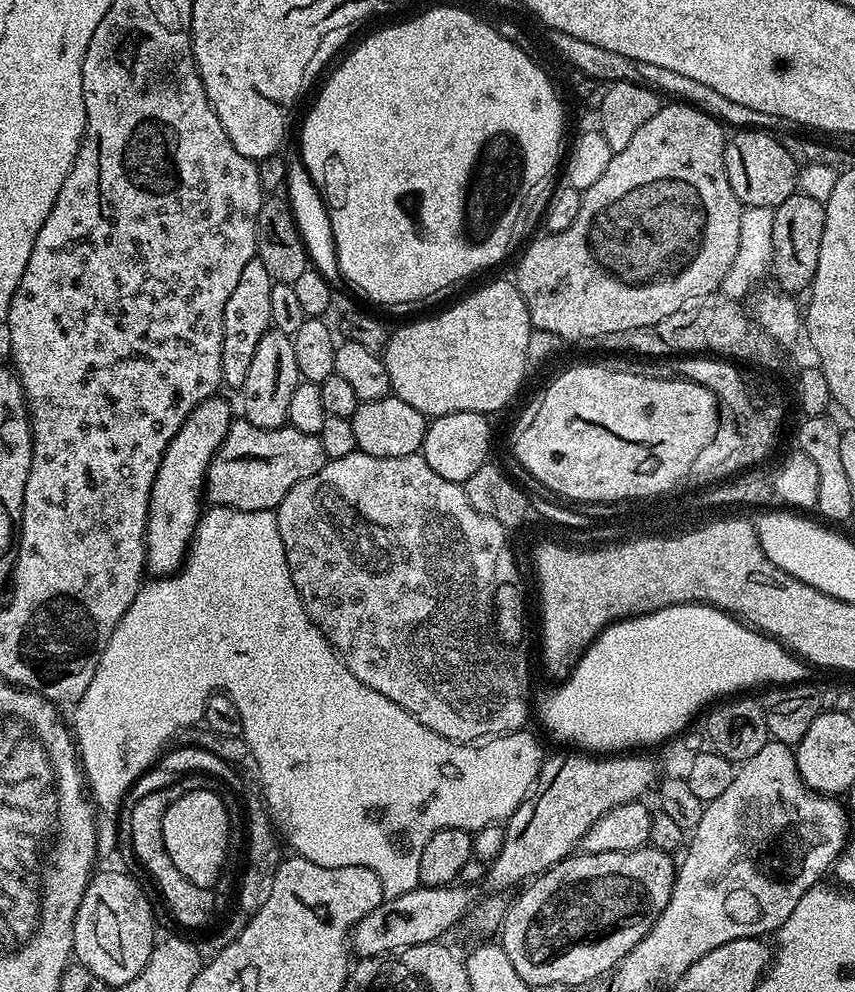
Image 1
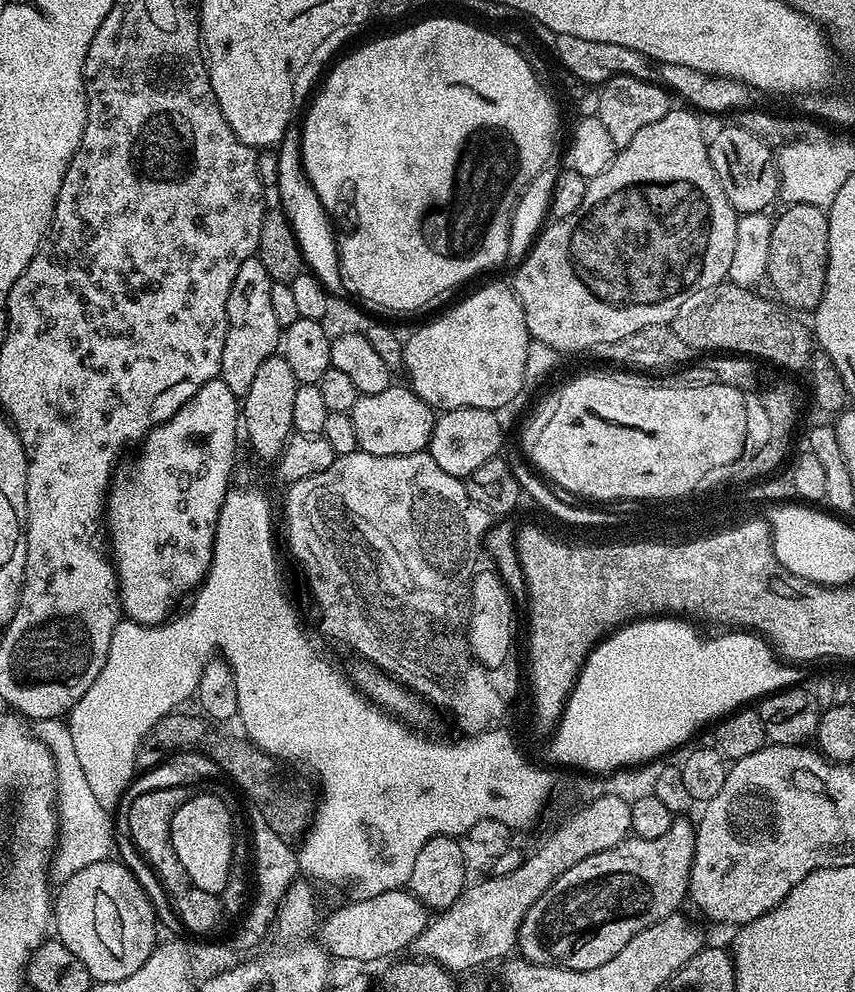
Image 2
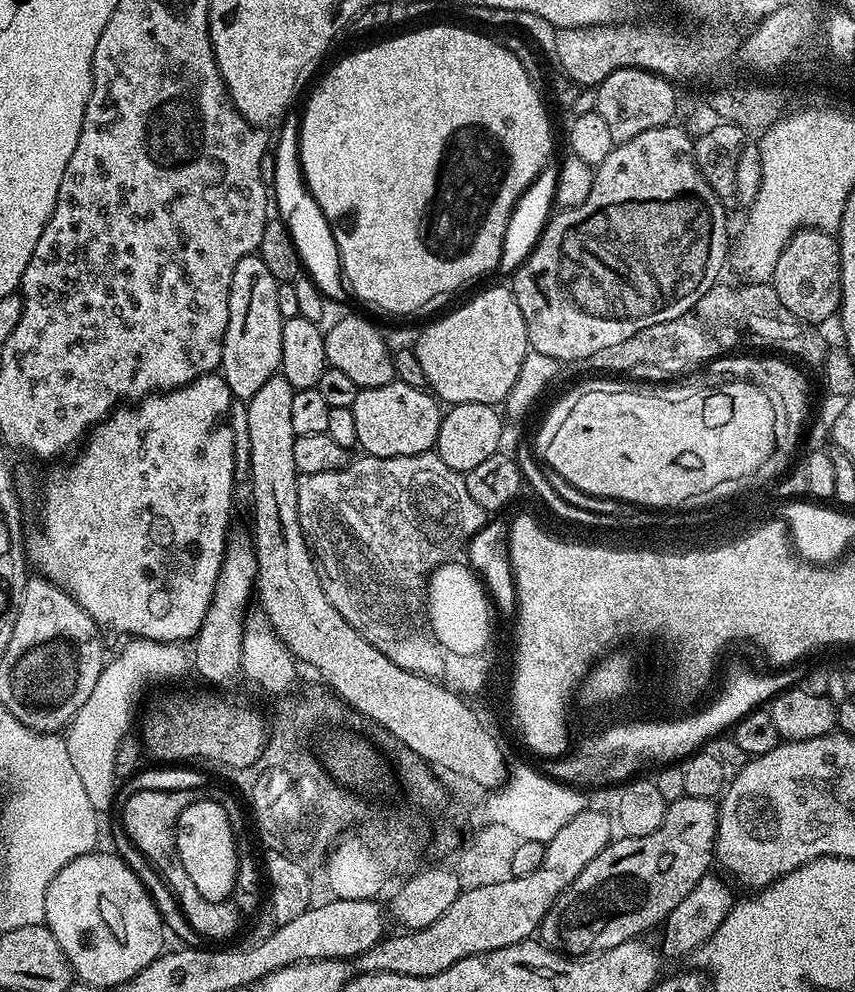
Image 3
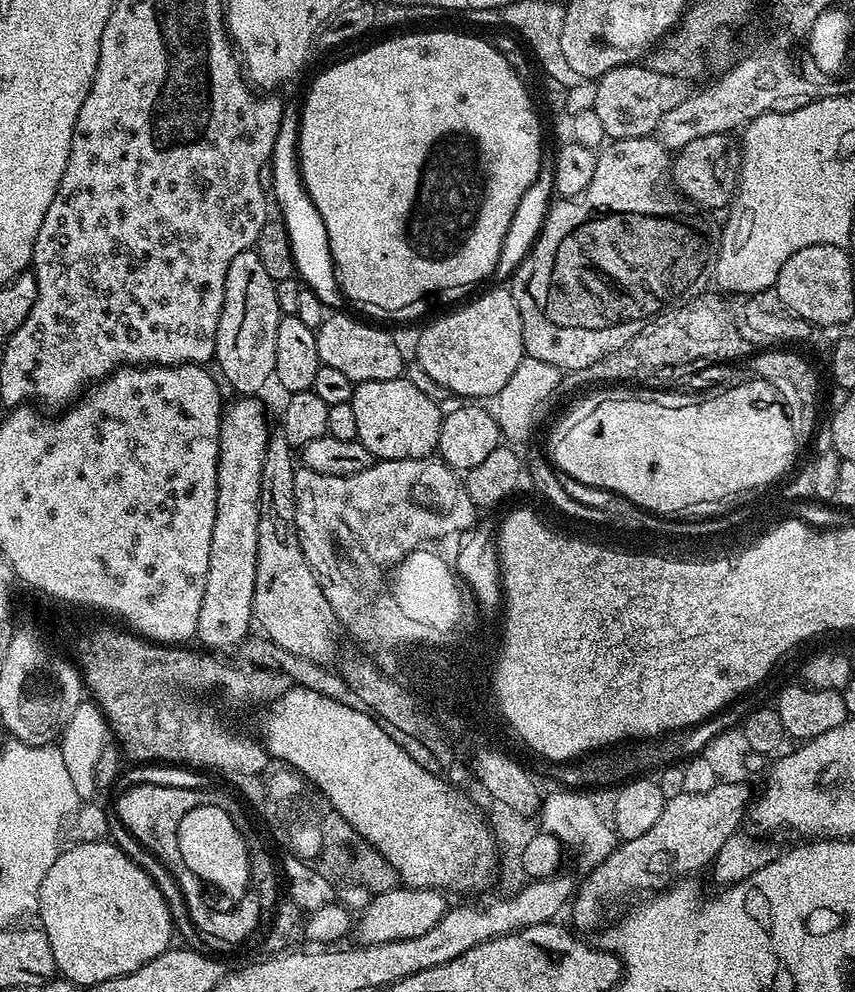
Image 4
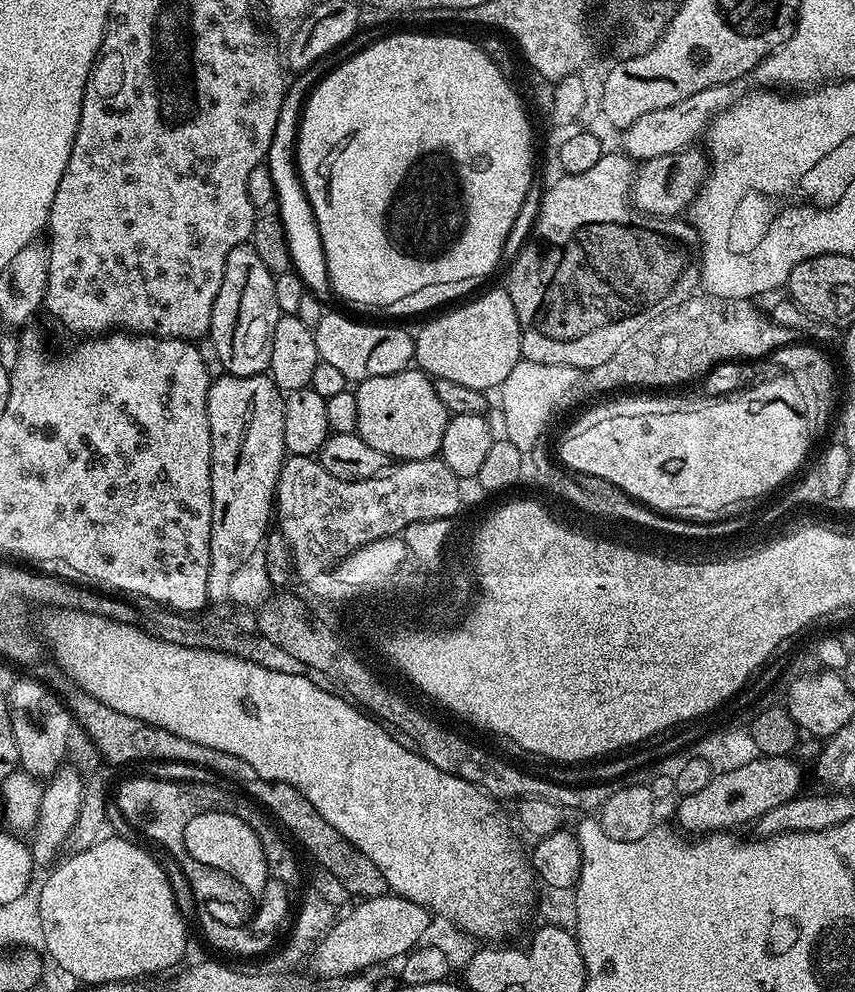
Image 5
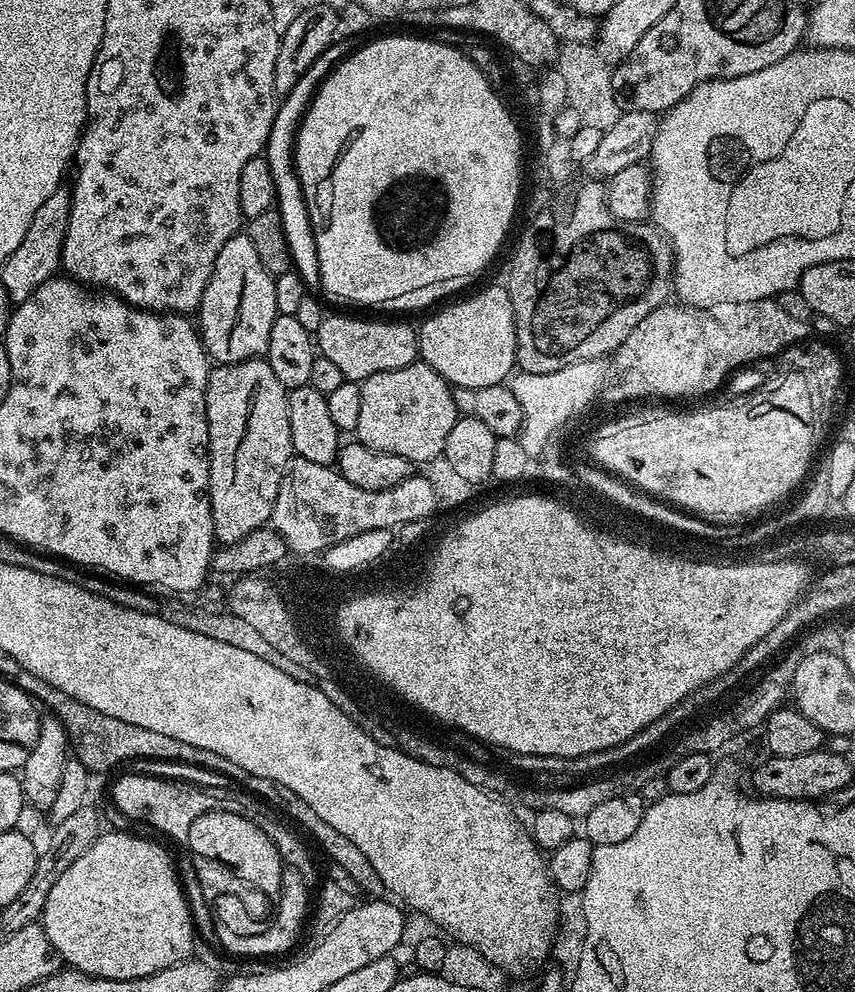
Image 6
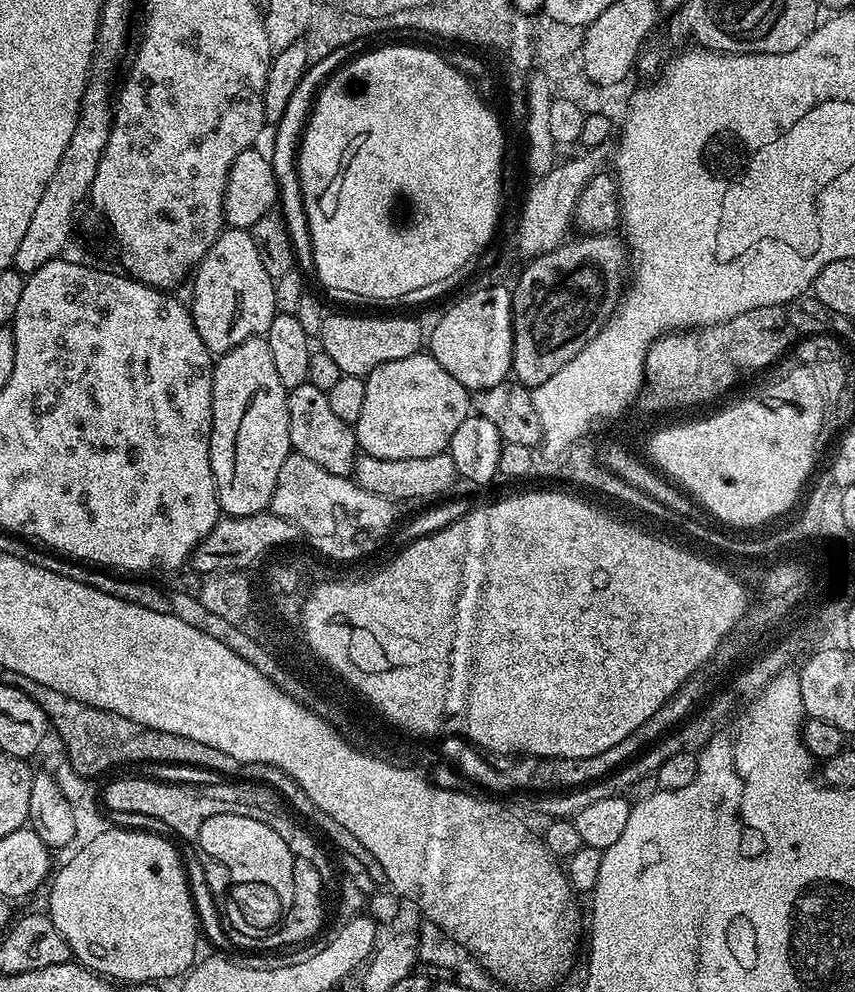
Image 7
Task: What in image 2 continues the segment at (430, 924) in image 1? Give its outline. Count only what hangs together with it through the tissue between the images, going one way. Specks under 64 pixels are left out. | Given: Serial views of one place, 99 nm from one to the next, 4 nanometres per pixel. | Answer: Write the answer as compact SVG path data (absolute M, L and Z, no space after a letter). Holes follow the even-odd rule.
M395 888L377 896L364 896L353 904L344 904L336 908L328 917L323 917L318 928L318 942L326 949L329 957L340 960L384 960L395 952L411 949L414 938L428 929L430 909L414 893L404 888Z

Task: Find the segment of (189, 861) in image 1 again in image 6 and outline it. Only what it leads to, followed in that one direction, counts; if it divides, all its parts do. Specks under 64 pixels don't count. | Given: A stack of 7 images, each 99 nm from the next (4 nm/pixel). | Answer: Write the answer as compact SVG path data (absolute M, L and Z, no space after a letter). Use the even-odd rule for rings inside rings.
M226 812L202 814L202 818L197 818L194 826L190 826L186 844L194 846L196 852L204 852L204 856L220 856L220 860L228 860L228 864L232 864L240 876L248 876L252 884L260 884L264 892L276 892L276 884L282 884L286 865L280 859L274 842L266 838L266 834L253 820Z

